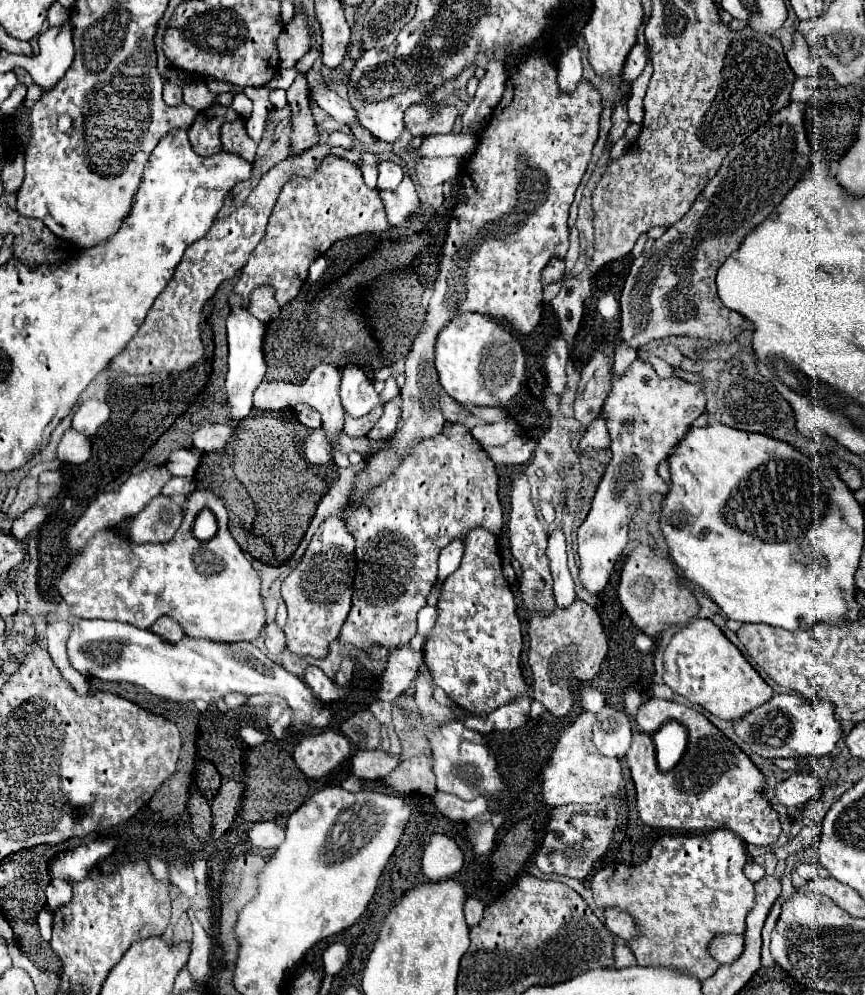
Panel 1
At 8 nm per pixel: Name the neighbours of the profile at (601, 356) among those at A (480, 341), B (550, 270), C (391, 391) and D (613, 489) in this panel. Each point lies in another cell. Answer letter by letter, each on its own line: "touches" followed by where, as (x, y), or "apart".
A: apart
B: apart
C: apart
D: touches (607, 394)

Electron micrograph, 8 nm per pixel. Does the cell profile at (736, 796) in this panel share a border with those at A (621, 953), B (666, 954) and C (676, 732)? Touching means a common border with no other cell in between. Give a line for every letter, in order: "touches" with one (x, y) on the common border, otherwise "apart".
A: apart
B: touches (728, 829)
C: touches (685, 747)

